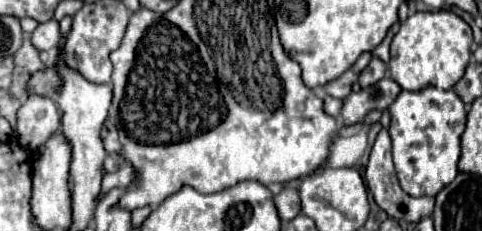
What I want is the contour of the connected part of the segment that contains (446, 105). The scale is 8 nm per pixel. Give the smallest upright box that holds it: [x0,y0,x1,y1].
[389,87,465,197]

